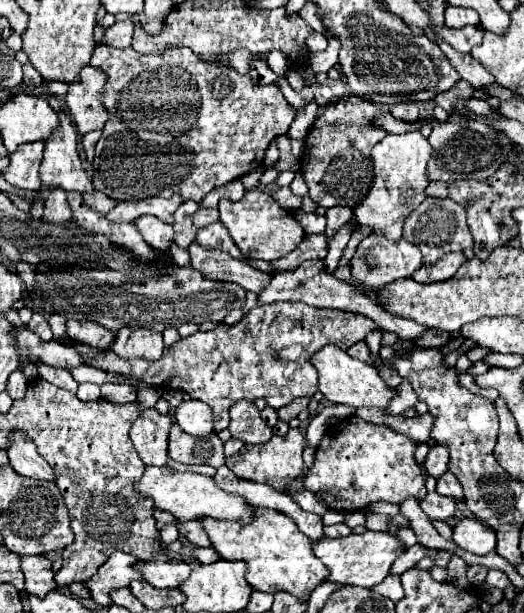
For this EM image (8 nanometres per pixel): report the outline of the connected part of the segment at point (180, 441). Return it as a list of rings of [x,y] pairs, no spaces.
[[[171,426],[169,432],[169,456],[183,464],[207,464],[219,468],[225,464],[223,442],[216,433],[205,438],[197,438],[179,430],[179,426]]]

